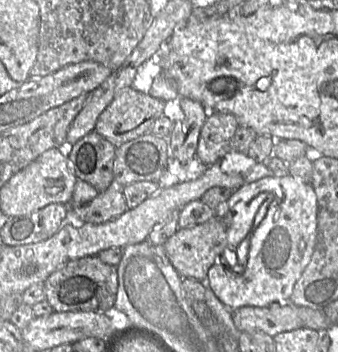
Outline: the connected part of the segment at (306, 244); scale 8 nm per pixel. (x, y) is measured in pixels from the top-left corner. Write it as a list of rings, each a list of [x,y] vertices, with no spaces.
[[[290,174],[264,177],[233,191],[224,209],[217,211],[226,226],[227,245],[207,273],[208,285],[217,298],[230,310],[290,302],[294,286],[309,264],[315,248],[319,208],[312,185]]]

